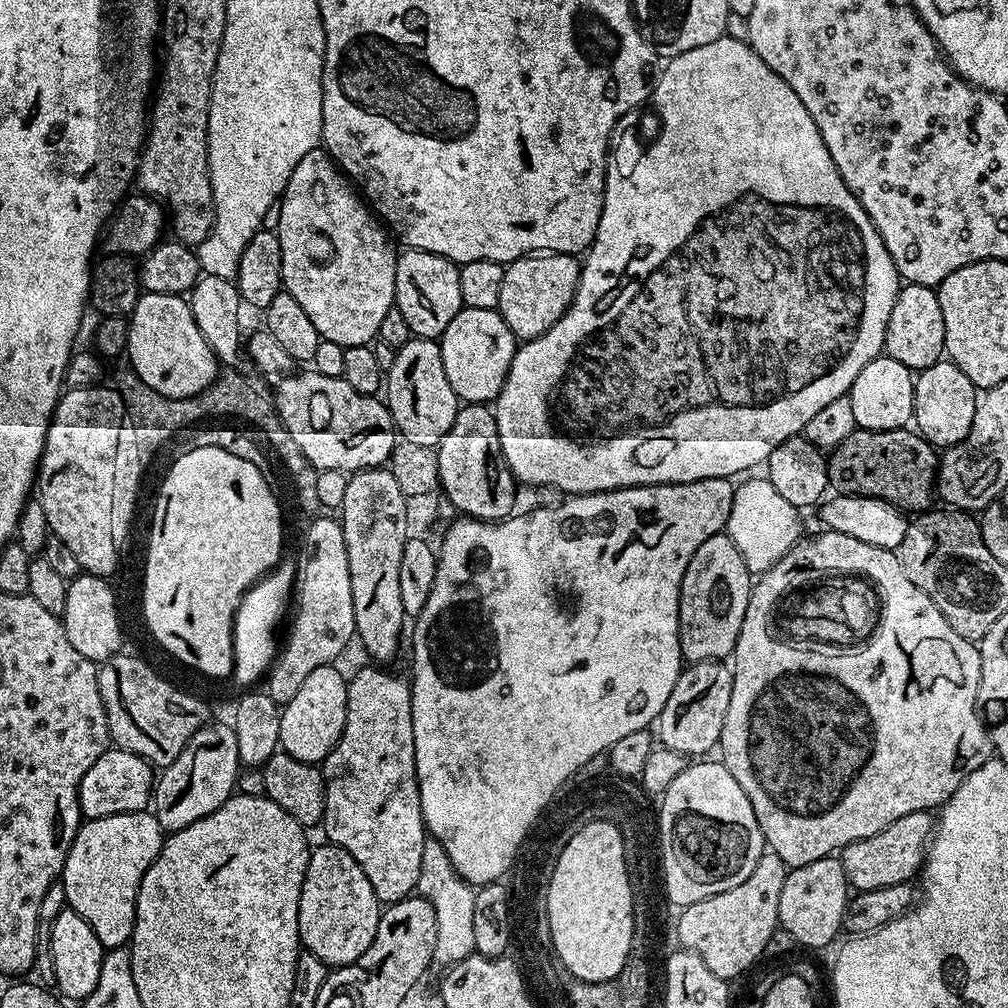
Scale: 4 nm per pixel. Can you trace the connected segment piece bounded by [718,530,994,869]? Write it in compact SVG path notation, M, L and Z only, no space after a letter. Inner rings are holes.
M820 530L817 536L801 535L797 543L790 546L789 552L781 558L779 563L755 577L752 585L752 593L750 594L750 602L746 602L746 618L742 618L742 630L738 634L738 642L736 643L734 653L735 660L736 664L733 663L731 665L732 689L730 690L730 706L726 710L726 722L722 726L718 752L724 755L722 757L724 768L730 770L730 774L734 774L734 782L738 782L738 786L742 786L746 798L750 798L750 806L754 806L754 818L758 818L758 826L764 835L765 845L774 854L778 854L778 858L782 858L782 862L787 864L789 869L806 866L810 862L818 862L818 858L826 858L827 856L839 853L840 849L846 847L850 842L858 842L862 838L870 838L874 834L878 834L878 830L886 830L886 826L890 826L890 822L898 822L898 818L906 818L906 814L939 809L954 794L954 790L958 790L958 786L962 786L962 782L970 773L978 770L978 766L982 766L987 760L993 759L994 749L992 746L992 737L976 707L976 695L978 694L978 686L980 685L980 649L973 641L962 638L962 634L958 634L954 630L954 626L950 626L950 622L946 622L946 618L940 613L940 607L926 593L918 590L918 586L914 586L914 582L910 582L910 578L906 578L906 570L902 570L900 557L893 549L883 548L882 546L870 546L870 542L862 542L858 538L850 538L850 534L838 534L837 532L829 532L827 530ZM796 568L813 568L816 572L824 572L820 574L847 574L849 576L863 578L872 584L877 584L880 587L880 592L884 592L884 628L880 628L880 636L876 636L876 644L872 644L872 648L861 650L858 654L845 651L843 654L830 654L824 660L820 660L816 649L799 648L798 646L792 645L788 648L783 648L781 644L772 644L767 638L762 638L762 633L760 633L760 603L776 600L778 586L784 580L784 575L787 572L795 573L797 571Z

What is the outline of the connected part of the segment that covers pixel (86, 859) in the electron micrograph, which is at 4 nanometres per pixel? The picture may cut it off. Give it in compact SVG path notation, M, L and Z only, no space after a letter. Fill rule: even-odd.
M148 810L110 814L106 818L84 820L81 823L78 834L66 854L62 883L68 899L67 907L82 914L86 926L90 926L90 930L94 930L98 942L102 942L105 950L123 948L131 941L136 921L136 899L140 883L146 870L150 870L150 866L158 858L165 839L166 833L161 828L158 818Z

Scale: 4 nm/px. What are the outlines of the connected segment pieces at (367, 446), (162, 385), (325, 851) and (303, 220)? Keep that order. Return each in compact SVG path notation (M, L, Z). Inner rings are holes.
M314 370L308 372L293 371L279 381L274 403L280 421L286 426L290 438L298 442L298 450L306 454L306 458L317 470L328 472L344 472L351 474L364 468L378 468L389 463L391 452L398 443L396 423L387 403L376 396L358 394L354 386L350 386L342 378L326 378L326 374L318 374Z
M144 292L136 299L128 320L126 358L150 390L175 400L196 396L209 388L218 375L215 352L195 324L191 306L184 296Z
M321 843L321 848L313 847L308 857L306 878L302 882L302 894L298 902L298 930L301 945L312 952L322 962L333 969L354 962L366 954L370 942L374 942L374 934L378 934L378 922L382 905L374 894L374 886L370 886L370 878L362 874L362 866L346 854L337 844Z
M323 147L315 148L313 152L306 154L306 158L302 158L302 162L298 162L298 166L294 166L294 174L290 174L290 182L278 203L280 205L280 217L275 234L280 239L282 246L282 274L280 278L283 291L298 298L298 306L302 306L302 310L306 310L306 314L310 314L310 322L314 322L314 330L318 330L321 340L338 342L344 349L353 348L359 344L371 345L377 339L386 310L393 308L396 303L396 258L398 252L397 249L392 249L393 241L390 239L385 225L377 219L371 207L362 199L361 193L353 187L349 177L341 171L336 161L328 155Z

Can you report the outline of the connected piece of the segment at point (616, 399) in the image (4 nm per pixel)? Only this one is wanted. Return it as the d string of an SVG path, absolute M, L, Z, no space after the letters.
M725 34L719 36L714 42L706 42L706 46L694 46L694 50L686 50L682 54L671 57L665 63L668 65L665 66L664 73L662 73L663 68L659 73L650 97L651 107L660 120L660 133L655 140L644 146L648 148L640 148L641 141L623 136L623 131L617 130L612 134L612 143L608 150L608 166L604 174L602 218L598 222L598 230L596 237L592 239L592 246L587 249L583 257L580 281L572 304L564 311L562 318L558 318L558 322L554 322L550 330L546 330L546 334L542 334L537 340L523 341L517 347L514 358L510 362L510 370L506 374L506 382L494 401L502 454L521 485L558 486L558 490L562 490L565 494L583 494L585 492L615 492L617 488L635 488L638 484L685 484L702 478L718 478L719 476L735 478L739 472L744 472L747 468L756 468L759 464L761 467L767 461L768 455L779 444L786 442L786 438L801 435L805 431L804 427L807 424L809 427L815 421L818 410L822 410L822 406L830 406L843 401L852 391L854 378L858 378L860 371L875 356L881 355L886 326L890 322L890 310L894 310L896 296L902 287L900 273L896 271L894 262L878 230L870 222L866 210L862 210L858 198L854 198L854 194L844 185L839 170L834 166L834 158L830 158L830 150L826 150L826 142L822 142L822 134L818 134L814 126L814 118L810 118L798 94L794 94L794 90L790 90L790 86L786 86L786 82L778 78L778 74L774 74L774 70L770 70L766 62L762 62L762 58L752 49L751 44L743 39L740 40L735 40L732 34Z

